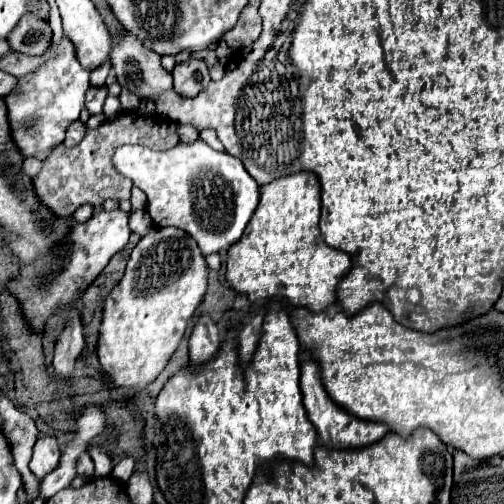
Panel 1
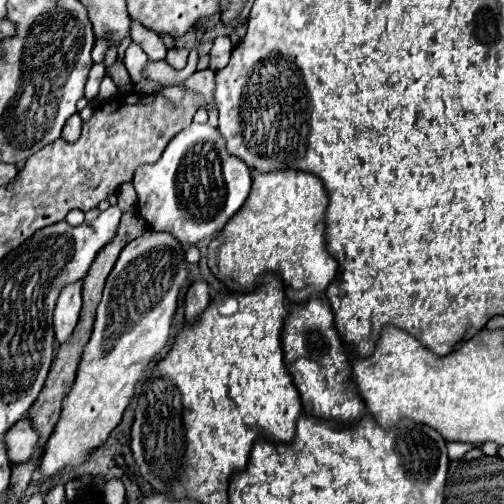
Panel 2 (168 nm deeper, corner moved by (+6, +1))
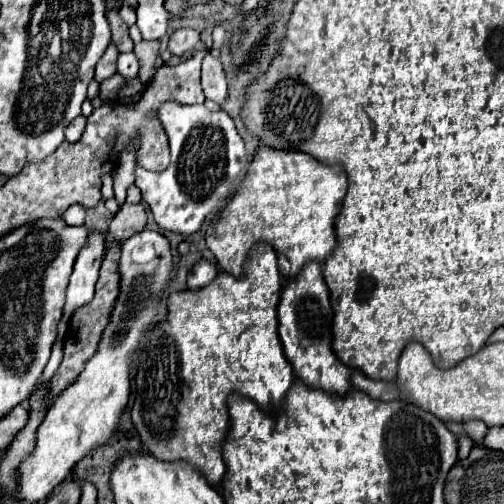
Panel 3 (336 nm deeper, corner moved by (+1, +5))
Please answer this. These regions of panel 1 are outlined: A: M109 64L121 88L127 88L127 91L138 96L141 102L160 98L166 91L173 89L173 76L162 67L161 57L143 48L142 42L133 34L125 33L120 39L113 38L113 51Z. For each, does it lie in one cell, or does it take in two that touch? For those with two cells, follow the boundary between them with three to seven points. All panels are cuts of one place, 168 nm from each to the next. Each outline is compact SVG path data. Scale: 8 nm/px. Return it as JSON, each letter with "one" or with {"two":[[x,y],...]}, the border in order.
{"A":"one"}

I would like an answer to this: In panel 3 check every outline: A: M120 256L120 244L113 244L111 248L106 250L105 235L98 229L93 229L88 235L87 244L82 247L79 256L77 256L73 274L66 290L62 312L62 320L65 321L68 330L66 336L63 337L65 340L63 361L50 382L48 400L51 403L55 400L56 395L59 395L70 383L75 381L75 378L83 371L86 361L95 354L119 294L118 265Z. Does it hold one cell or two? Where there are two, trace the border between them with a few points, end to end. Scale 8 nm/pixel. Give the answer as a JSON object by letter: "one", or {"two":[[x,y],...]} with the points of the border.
{"A":{"two":[[106,250],[98,270],[92,297],[72,314],[67,324]]}}

